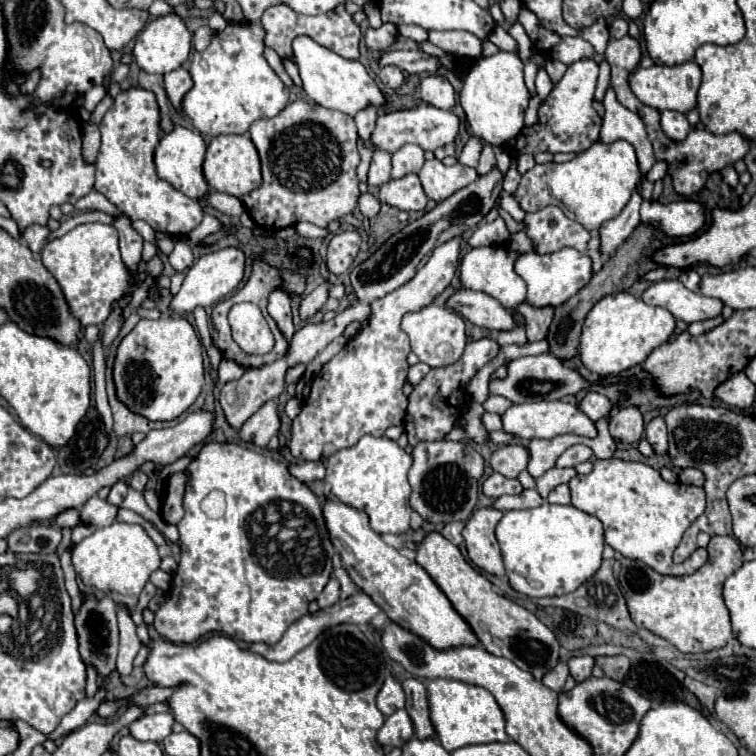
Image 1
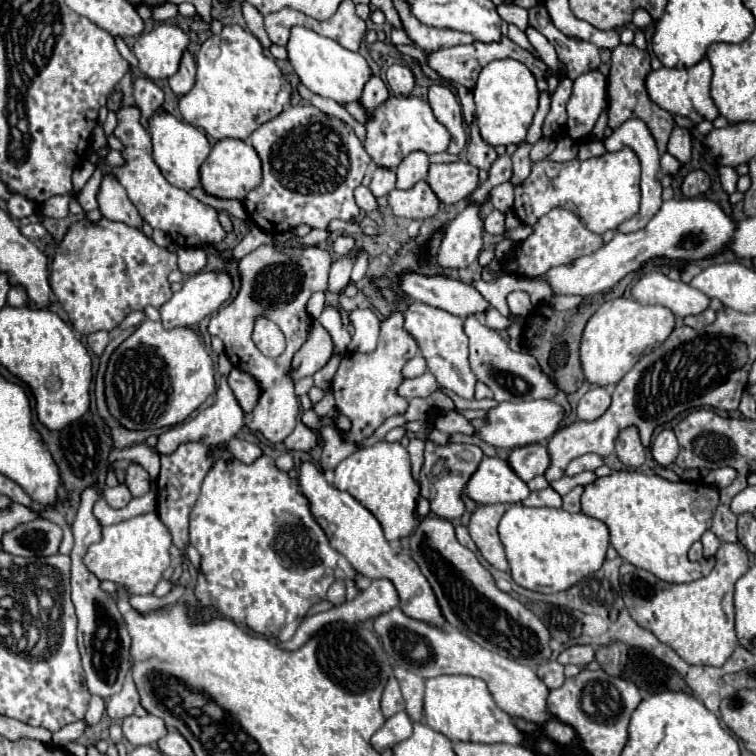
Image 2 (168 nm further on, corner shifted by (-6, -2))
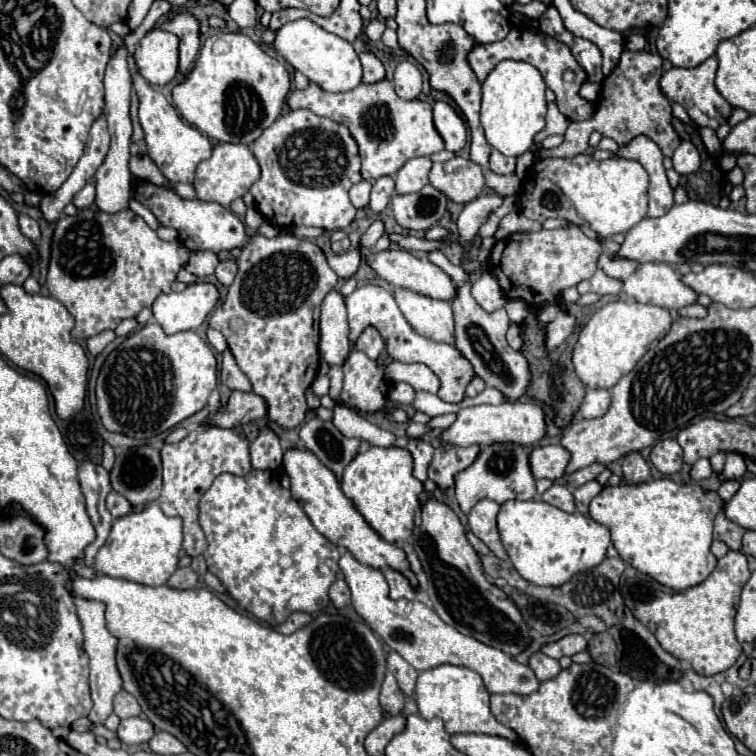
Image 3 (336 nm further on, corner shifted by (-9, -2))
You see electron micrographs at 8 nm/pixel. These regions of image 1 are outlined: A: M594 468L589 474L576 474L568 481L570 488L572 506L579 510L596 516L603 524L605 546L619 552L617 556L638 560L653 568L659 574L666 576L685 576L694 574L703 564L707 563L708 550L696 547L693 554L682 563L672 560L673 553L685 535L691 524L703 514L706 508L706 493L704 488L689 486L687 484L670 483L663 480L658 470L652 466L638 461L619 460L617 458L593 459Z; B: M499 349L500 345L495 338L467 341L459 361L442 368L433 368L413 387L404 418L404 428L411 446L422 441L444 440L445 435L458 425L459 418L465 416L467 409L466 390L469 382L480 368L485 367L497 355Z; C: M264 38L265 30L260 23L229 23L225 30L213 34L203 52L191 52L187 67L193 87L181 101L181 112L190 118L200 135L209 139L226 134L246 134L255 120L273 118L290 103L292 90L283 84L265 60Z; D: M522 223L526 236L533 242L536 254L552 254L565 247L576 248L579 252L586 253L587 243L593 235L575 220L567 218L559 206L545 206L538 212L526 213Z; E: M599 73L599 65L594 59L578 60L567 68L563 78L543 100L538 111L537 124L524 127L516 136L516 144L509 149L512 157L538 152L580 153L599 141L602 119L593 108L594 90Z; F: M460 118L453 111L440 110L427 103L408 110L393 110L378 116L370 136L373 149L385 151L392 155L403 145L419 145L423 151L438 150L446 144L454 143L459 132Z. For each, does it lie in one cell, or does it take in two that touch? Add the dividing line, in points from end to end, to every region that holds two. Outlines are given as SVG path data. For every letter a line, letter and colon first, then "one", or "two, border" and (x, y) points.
A: one
B: one
C: one
D: one
E: one
F: one

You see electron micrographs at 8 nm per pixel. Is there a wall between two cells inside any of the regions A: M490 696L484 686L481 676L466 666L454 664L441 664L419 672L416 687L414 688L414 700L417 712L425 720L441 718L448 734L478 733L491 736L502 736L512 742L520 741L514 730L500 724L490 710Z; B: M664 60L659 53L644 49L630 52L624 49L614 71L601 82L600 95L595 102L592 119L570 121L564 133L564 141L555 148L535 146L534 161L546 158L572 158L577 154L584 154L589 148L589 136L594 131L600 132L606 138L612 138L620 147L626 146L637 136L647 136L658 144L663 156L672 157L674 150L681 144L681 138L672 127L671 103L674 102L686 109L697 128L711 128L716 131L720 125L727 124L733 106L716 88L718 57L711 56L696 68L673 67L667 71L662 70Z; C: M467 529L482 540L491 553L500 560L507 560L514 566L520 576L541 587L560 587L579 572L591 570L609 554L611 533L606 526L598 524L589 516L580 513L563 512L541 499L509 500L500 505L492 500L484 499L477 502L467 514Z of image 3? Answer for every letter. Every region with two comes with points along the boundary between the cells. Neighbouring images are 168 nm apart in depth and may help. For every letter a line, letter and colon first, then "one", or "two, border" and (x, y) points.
A: one
B: two, border (665, 71), (660, 77), (659, 85), (663, 94), (671, 102)
C: two, border (501, 505), (496, 514), (496, 527), (501, 544), (509, 558)

